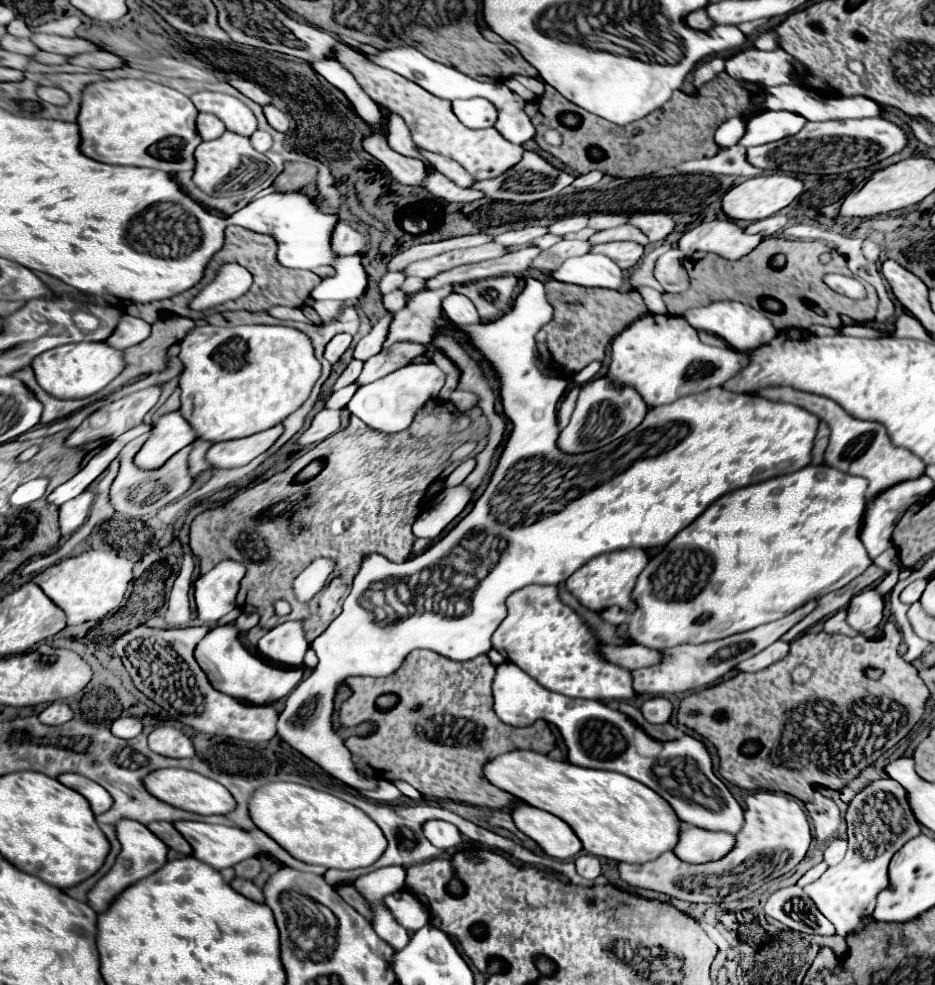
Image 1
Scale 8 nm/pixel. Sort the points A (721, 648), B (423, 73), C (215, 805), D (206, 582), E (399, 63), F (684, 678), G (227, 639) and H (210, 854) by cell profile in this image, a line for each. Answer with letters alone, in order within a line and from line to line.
A F
B E
C
D
G
H

